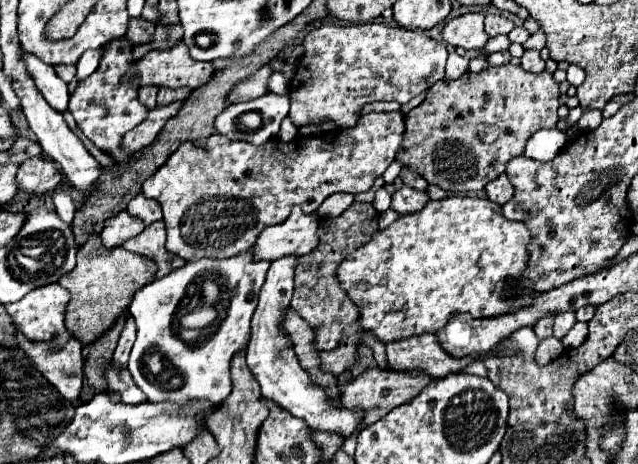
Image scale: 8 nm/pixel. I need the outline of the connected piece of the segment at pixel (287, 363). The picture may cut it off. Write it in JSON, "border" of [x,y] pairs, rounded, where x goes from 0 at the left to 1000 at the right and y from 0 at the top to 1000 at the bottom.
{"border":[[[442,556],[423,569],[423,582],[417,591],[417,608],[408,625],[408,651],[404,664],[395,681],[395,720],[389,737],[389,763],[386,780],[401,819],[411,832],[411,853],[455,892],[473,901],[486,922],[502,927],[502,931],[524,931],[545,948],[555,931],[564,927],[571,888],[558,879],[539,879],[527,871],[524,858],[517,858],[517,845],[505,836],[502,828],[489,823],[483,802],[470,789],[467,767],[461,759],[461,746],[455,741],[455,724],[445,716],[445,685],[448,668],[455,664],[455,642],[458,642],[458,621],[461,621],[461,556]]]}

